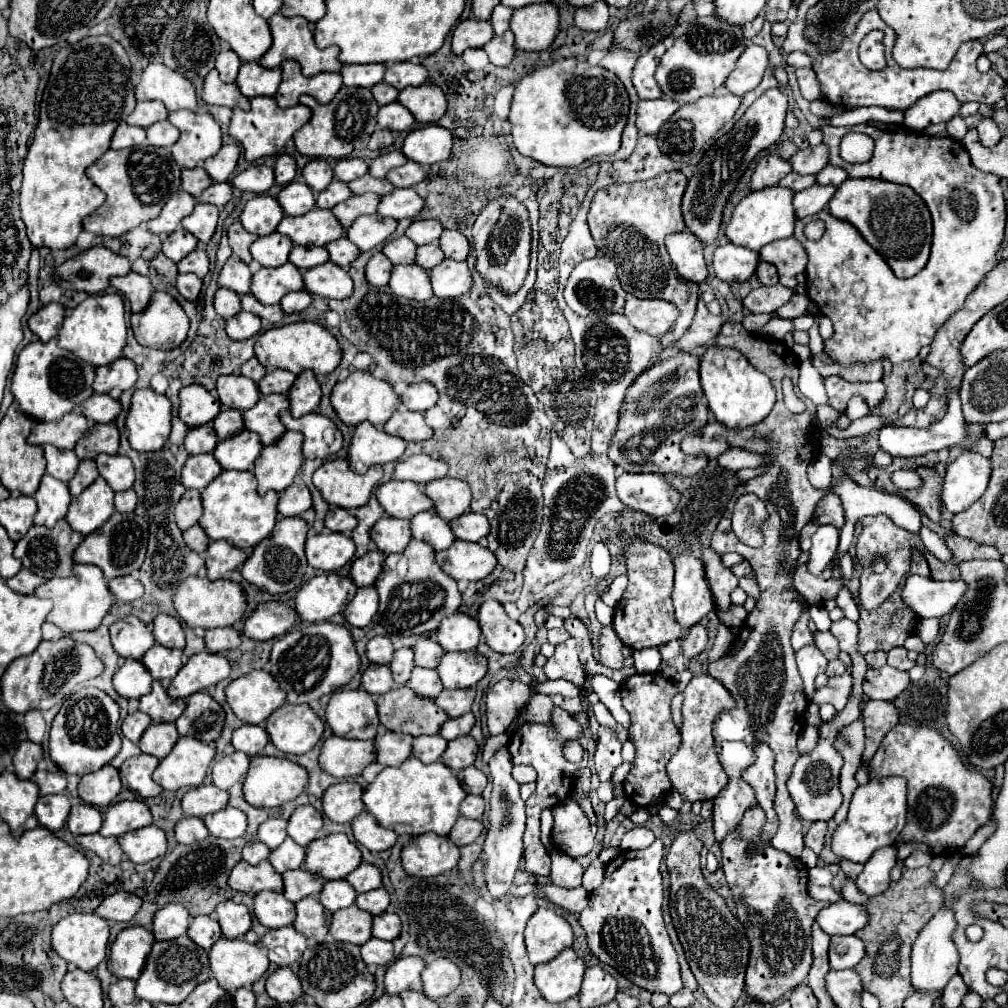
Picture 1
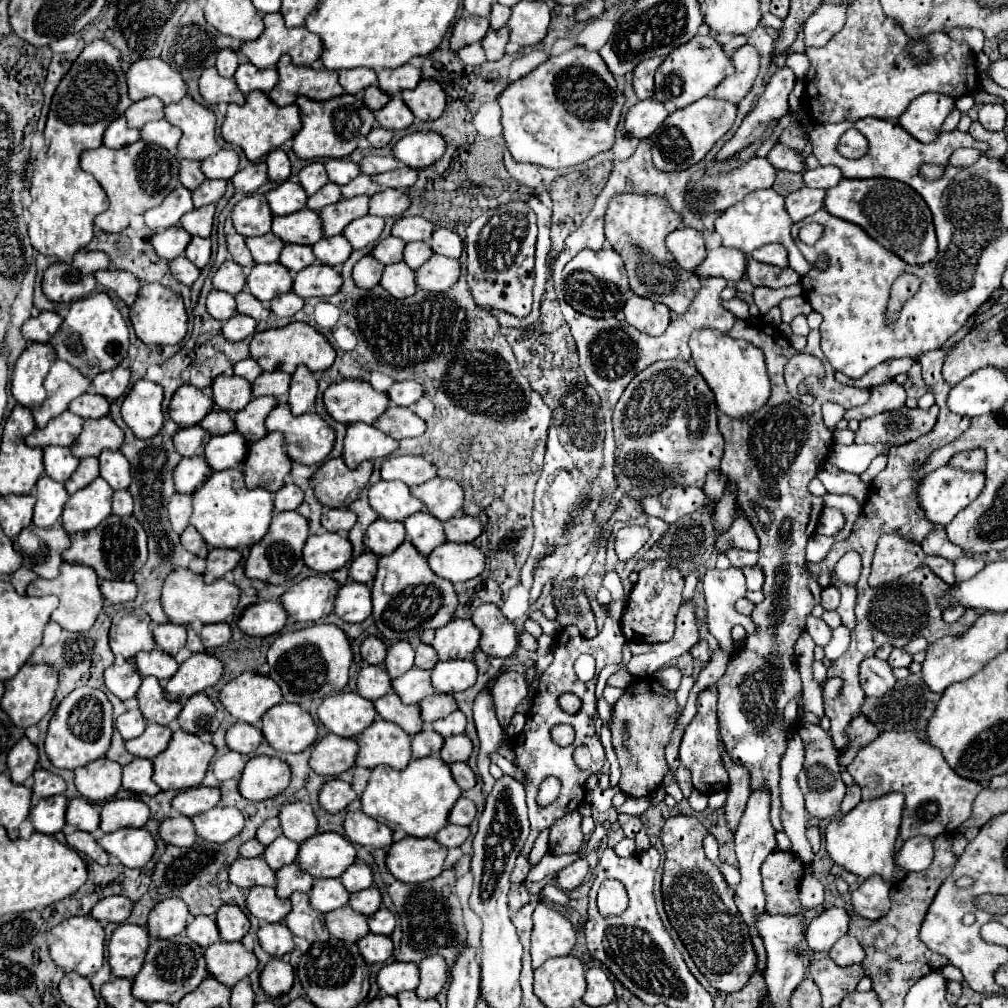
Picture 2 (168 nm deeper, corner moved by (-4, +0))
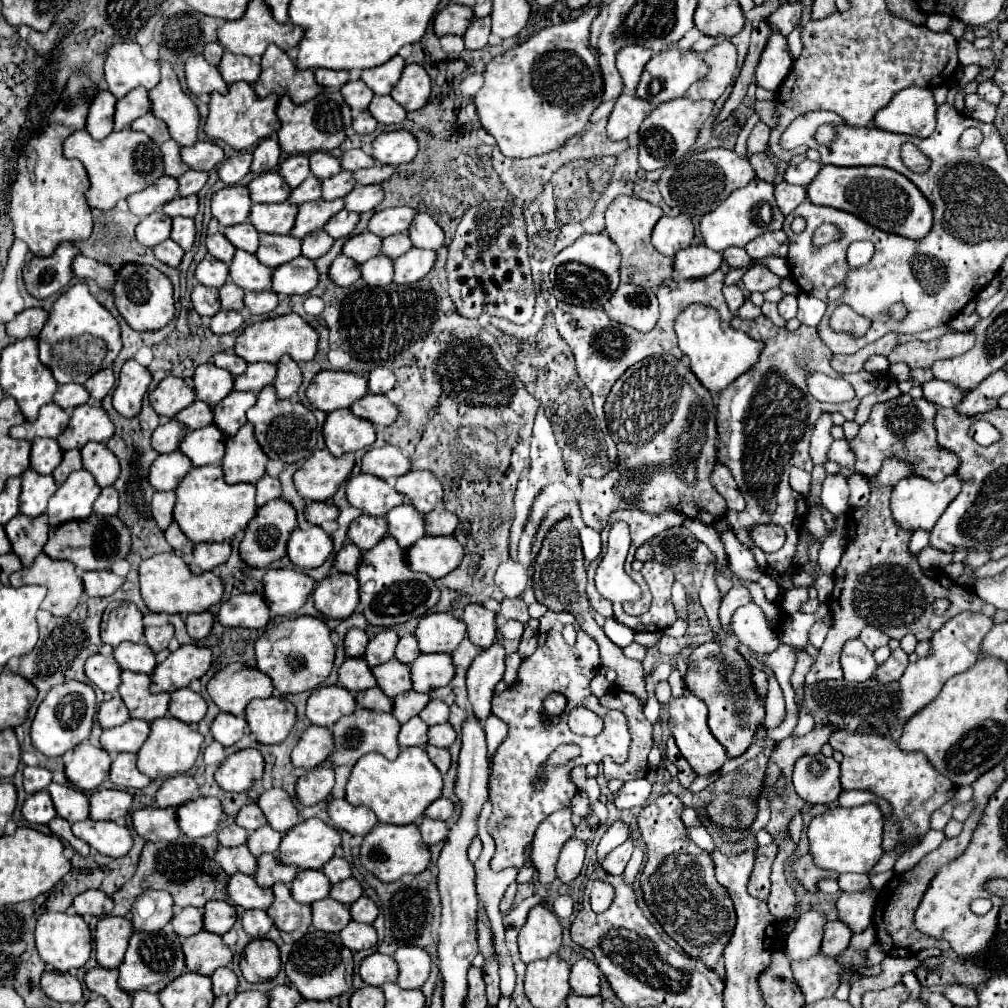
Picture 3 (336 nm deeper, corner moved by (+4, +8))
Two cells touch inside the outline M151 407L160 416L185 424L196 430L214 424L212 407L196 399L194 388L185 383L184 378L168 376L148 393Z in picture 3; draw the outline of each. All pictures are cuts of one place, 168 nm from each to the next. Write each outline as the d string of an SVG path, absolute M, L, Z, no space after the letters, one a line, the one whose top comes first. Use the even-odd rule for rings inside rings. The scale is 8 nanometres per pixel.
M168 376L148 393L151 407L160 416L174 419L178 412L195 402L194 388L185 383L184 378Z
M195 399L193 404L178 412L174 419L177 419L177 421L185 424L185 427L189 427L192 430L214 424L212 407L198 399Z

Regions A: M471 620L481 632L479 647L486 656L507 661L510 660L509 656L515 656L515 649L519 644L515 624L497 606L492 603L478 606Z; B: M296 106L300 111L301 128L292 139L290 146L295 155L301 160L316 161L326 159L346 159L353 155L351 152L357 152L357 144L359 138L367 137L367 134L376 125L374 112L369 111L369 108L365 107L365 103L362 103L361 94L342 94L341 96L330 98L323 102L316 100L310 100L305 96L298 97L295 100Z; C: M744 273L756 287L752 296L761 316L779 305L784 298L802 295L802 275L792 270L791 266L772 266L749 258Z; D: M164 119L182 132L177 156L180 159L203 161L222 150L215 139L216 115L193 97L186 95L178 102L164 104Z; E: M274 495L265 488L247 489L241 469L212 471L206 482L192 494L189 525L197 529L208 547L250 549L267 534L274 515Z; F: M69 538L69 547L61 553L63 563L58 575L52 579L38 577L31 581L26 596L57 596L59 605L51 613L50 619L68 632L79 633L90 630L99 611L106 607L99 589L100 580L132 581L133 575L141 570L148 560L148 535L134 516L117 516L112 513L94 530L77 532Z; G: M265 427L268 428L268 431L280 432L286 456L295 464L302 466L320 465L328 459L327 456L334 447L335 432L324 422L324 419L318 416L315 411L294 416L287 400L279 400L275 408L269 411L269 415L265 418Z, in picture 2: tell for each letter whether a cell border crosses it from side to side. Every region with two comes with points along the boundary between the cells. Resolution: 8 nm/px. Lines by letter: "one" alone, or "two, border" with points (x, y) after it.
A: one
B: one
C: two, border (799, 283), (776, 288), (756, 287)
D: one
E: one
F: two, border (63, 562), (80, 563), (83, 566), (88, 566), (100, 579)
G: one

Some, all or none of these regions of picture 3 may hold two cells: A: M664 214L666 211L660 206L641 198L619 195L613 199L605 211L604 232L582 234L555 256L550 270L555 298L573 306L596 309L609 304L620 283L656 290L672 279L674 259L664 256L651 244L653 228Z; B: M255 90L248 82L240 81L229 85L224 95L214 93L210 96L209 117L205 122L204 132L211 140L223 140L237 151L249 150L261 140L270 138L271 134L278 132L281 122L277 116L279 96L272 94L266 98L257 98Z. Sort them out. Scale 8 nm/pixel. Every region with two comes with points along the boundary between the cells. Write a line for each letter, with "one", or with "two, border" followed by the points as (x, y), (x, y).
A: two, border (605, 230), (608, 237), (618, 247), (620, 282)
B: one

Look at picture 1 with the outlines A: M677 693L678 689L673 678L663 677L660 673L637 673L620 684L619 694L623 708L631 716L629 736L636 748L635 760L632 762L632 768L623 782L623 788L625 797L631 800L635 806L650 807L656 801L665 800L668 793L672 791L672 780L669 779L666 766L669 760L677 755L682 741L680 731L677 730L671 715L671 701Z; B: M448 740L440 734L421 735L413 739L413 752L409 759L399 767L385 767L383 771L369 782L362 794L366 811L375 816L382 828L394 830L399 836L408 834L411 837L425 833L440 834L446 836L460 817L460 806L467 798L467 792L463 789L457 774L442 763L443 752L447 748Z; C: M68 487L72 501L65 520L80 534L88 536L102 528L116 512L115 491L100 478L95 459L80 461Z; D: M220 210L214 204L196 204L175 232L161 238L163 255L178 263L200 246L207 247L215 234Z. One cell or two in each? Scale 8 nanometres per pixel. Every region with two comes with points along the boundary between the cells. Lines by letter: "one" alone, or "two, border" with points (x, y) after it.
A: one
B: two, border (411, 755), (414, 755), (425, 764), (437, 760), (441, 761)
C: two, border (99, 477), (78, 495), (72, 497)
D: two, border (180, 227), (188, 231), (201, 245)

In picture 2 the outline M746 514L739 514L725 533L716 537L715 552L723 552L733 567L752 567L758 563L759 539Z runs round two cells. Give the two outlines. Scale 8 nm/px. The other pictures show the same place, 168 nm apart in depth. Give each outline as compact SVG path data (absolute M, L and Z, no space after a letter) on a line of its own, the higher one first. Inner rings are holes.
M739 514L733 525L725 533L716 537L715 552L727 551L731 546L742 548L747 551L758 551L759 539L757 533L753 530L753 524L751 524L746 514Z
M731 546L723 553L725 553L733 567L752 567L755 563L758 563L758 551L747 551Z

